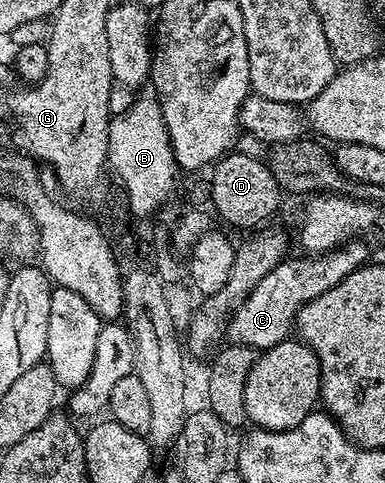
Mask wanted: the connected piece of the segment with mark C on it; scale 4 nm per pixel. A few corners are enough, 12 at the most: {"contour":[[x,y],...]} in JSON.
{"contour":[[348,240],[288,257],[228,317],[228,343],[288,341],[300,308],[368,261]]}

